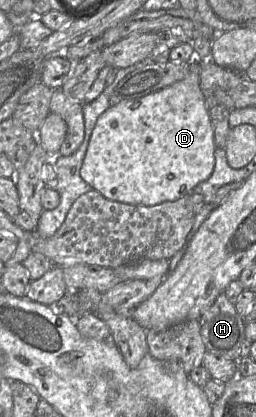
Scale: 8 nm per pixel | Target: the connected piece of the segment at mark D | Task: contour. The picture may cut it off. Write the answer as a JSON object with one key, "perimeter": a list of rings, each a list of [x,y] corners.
{"perimeter":[[[195,58],[190,61],[189,72],[183,80],[141,98],[122,101],[116,105],[110,106],[102,113],[95,124],[89,140],[87,151],[80,168],[81,178],[103,197],[112,201],[131,205],[155,206],[167,201],[176,201],[186,195],[192,195],[194,187],[207,180],[213,173],[215,166],[215,150],[217,148],[214,142],[214,132],[210,121],[209,109],[206,105],[205,96],[200,88],[200,71],[201,61]]]}

